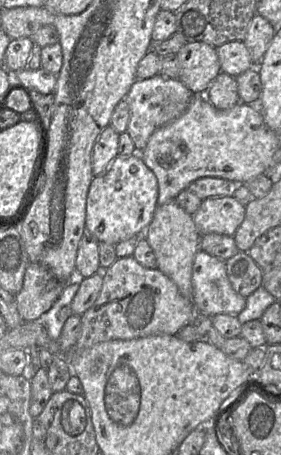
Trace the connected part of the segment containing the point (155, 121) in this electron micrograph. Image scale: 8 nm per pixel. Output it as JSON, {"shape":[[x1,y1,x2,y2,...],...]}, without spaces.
{"shape":[[158,74,154,77,151,78,147,78,147,79,141,79,141,80,136,80,133,85,131,86,127,96,125,97,126,102,128,103,129,106,129,110,130,110,130,120,126,129,126,132,130,135,134,145,135,145,135,149,136,152,141,152,147,145,148,140,150,138,150,136,160,127,178,119,187,109,187,107,189,106,191,100,193,99,194,96,205,96,205,95,194,95,183,83,181,80,178,79,170,79,170,78,166,78,161,74]]}

